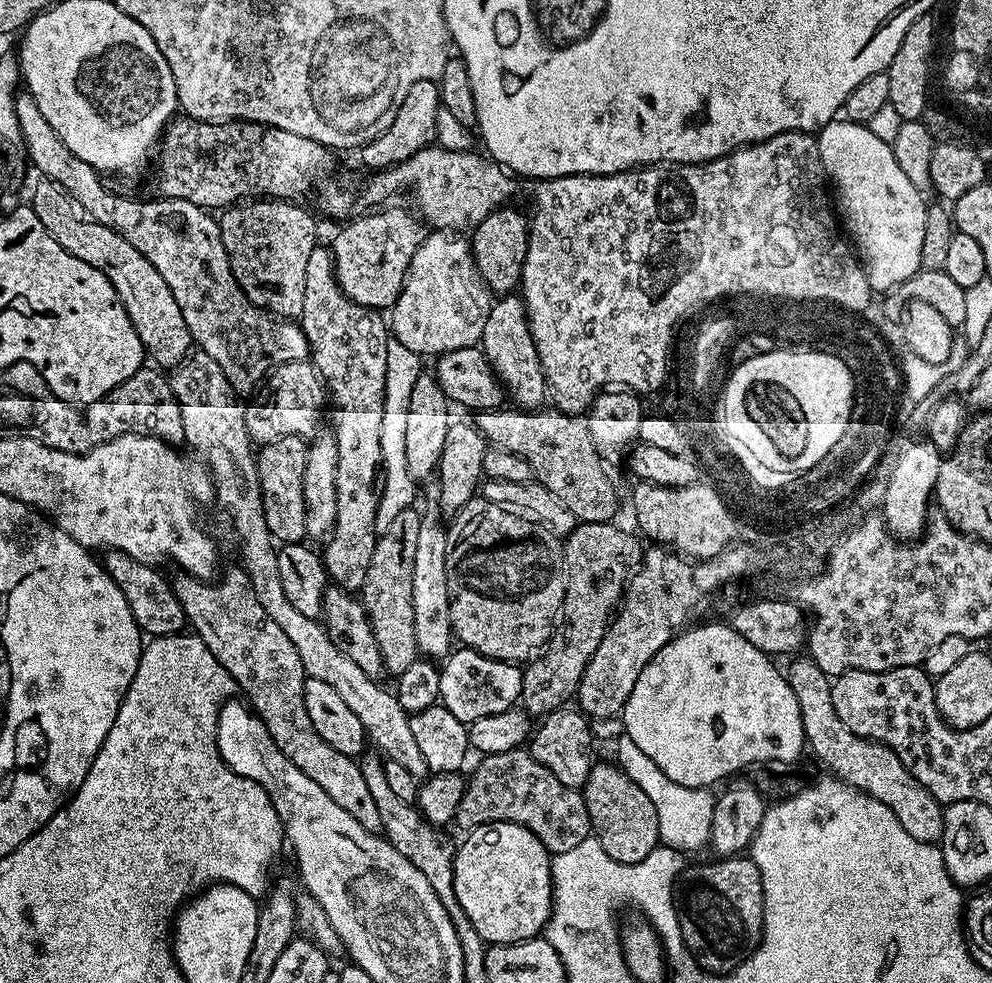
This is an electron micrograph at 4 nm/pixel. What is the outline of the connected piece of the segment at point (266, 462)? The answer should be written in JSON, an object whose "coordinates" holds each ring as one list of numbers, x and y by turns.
{"coordinates":[[287,436,278,442,263,445,256,457,266,526,270,526,272,539,281,545,299,544,308,534,304,521,304,499,302,498,307,453,308,444,305,437]]}

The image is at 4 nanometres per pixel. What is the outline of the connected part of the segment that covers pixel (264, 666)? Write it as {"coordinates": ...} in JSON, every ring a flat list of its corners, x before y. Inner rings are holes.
{"coordinates":[[240,566,228,568,224,577,222,572,215,582,187,574,176,575,180,576,171,577,170,583,178,602,182,602,185,621,191,631,206,642,210,654,236,679,239,691,248,695,247,703,266,726,274,746,278,746,306,778,318,782,346,814,358,818,366,830,379,833,378,805,366,787,359,763,353,757,338,754,338,750,314,730,310,714,306,714,302,658,298,658,298,650,294,650,290,638,286,638,274,618,262,610,262,602,258,602,258,594,254,594,248,573]]}

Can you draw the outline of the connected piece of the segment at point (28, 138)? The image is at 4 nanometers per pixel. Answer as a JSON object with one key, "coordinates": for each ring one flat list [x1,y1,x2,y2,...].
{"coordinates":[[26,90,17,95,16,113,23,151,32,159,33,166,40,171,39,175,45,180,58,182,58,186,64,188,87,219,96,220,102,226,122,234,122,238,126,238,126,242,130,242,130,246,134,246,138,254,146,254,150,266,154,266,154,270,162,274,162,279,165,280,166,286,170,286,178,306,182,306,182,318,186,318,186,326,192,335,193,345,199,351,210,354,210,358,214,358,214,362,222,366,222,374,226,374,230,386,237,394,255,393,268,373,273,368,282,366,282,362,309,359,306,334,296,320,286,320,264,308,255,308,246,298,246,294,240,289,230,270,226,246,222,246,219,219,209,209,199,208,194,206,194,202,185,200,163,198,135,200,132,196,119,196,100,181,103,180,101,173,86,162,82,162,82,158,78,158,78,154,74,154,74,150,70,150,70,146,66,146,66,142,58,138,54,126,50,126,42,110,38,110,38,102]]}

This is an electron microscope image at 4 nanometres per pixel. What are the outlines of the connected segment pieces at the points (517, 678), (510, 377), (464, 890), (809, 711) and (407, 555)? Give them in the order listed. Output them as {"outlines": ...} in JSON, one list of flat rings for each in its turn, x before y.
{"outlines":[[[460,646,443,661,440,668,439,703,463,724,473,724,478,718,502,714,502,710,513,707,520,700,523,677,523,671,515,663,495,660,472,648]],[[519,295,499,297,493,303,491,312,487,315,485,329,482,330,479,347,517,407,535,411,545,403,548,396,545,374,529,330,528,314]],[[490,822,471,829,465,836,468,837,462,842,459,841,456,850,454,894,458,894,458,902,462,906,462,910,466,910,466,918,470,918,470,922,474,922,474,930,478,930,480,937,489,945,513,944,523,940,537,939,547,929,548,919,552,917,552,856,546,850,546,846,542,846,542,842,538,838,534,838,534,834,530,834,530,830,526,830,514,822]],[[807,654,797,655,787,661,786,675,790,690,794,690,794,698,798,698,798,710,802,714,802,730,807,747,829,768,831,775,843,780,859,792,882,802,902,822,902,830,918,838,918,842,939,845,940,836,944,833,944,808,902,766,902,758,890,750,890,746,879,744,877,740,867,740,854,730,849,730,842,723,842,718,834,710,832,701,832,680]],[[411,506,402,510,398,518,377,535,374,558,370,558,370,570,366,570,366,582,362,589,364,609,368,611,374,638,378,641,378,650,382,650,385,673,392,678,400,676,402,670,410,667,410,662,418,659,414,638,414,605,410,602,410,578,414,575,414,546,418,542,419,525,420,512]]]}

